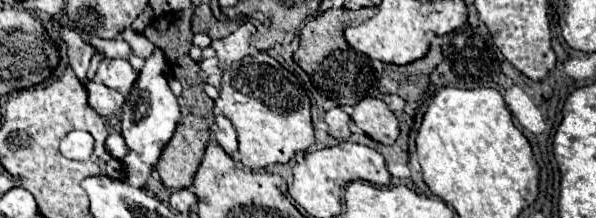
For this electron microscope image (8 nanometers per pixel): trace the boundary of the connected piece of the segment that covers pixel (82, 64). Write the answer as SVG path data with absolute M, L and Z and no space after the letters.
M60 24L60 34L62 34L62 40L68 44L70 66L74 68L78 80L86 86L88 84L86 72L88 72L88 64L90 64L90 58L94 54L94 48L78 32L74 32L72 28L68 28L64 24Z

